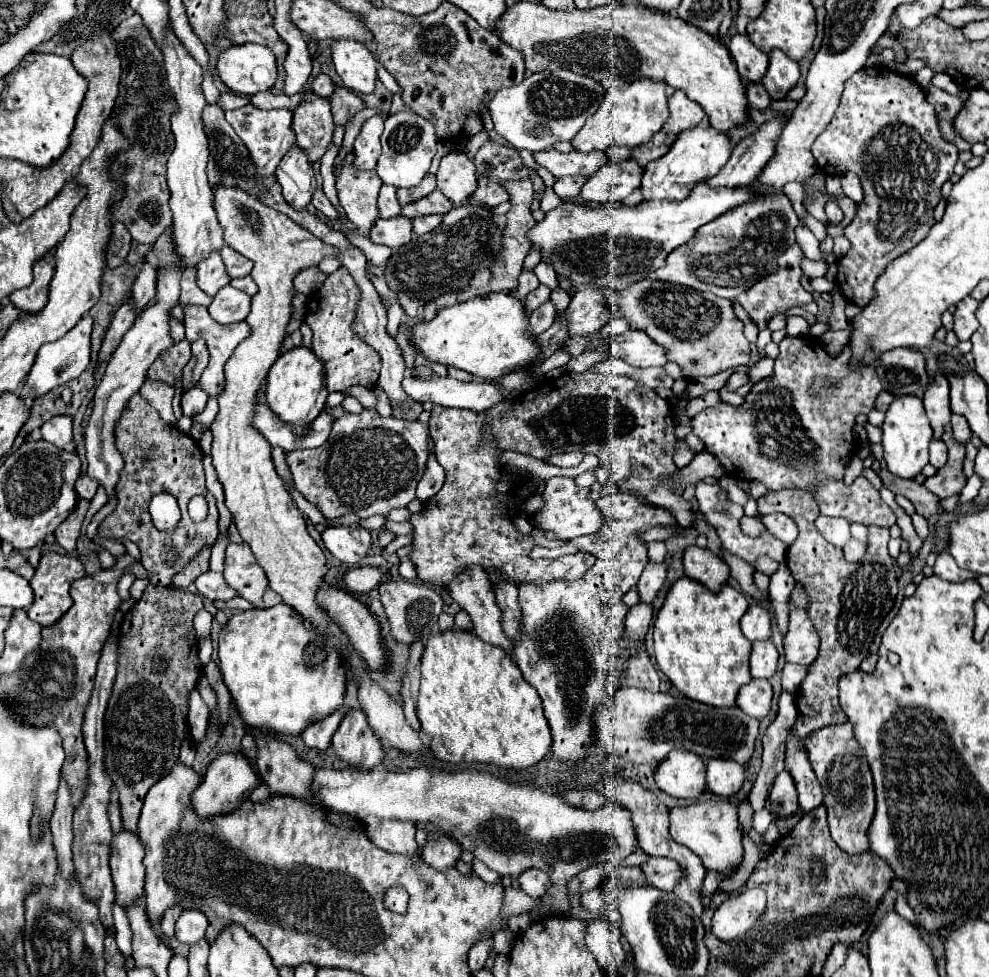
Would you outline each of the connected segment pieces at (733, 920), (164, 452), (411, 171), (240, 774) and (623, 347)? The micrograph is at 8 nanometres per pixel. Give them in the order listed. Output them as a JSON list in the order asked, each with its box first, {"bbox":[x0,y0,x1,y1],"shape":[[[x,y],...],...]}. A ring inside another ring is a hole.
[{"bbox":[712,887,766,941],"shape":[[[760,887],[748,889],[740,895],[730,895],[720,903],[712,915],[712,933],[720,941],[734,941],[742,937],[764,915],[766,895]]]},{"bbox":[98,393,218,587],"shape":[[[140,393],[132,395],[128,405],[124,405],[124,413],[116,423],[116,447],[124,457],[124,469],[120,471],[118,481],[118,507],[112,515],[108,515],[98,533],[104,539],[127,538],[140,547],[142,565],[148,571],[148,579],[154,585],[168,587],[172,583],[172,575],[182,571],[184,565],[208,543],[214,543],[218,537],[218,509],[216,499],[208,493],[204,485],[204,469],[202,469],[202,451],[194,449],[194,453],[184,453],[176,447],[180,431],[176,427],[162,421],[158,411],[144,399]],[[166,491],[176,495],[178,505],[182,507],[182,521],[176,531],[166,533],[158,531],[150,519],[150,497]],[[206,495],[208,497],[208,519],[202,523],[194,523],[186,511],[190,497]]]},{"bbox":[376,111,438,187],"shape":[[[400,111],[394,115],[388,115],[384,121],[384,133],[382,133],[382,155],[378,159],[376,173],[386,185],[394,187],[416,187],[424,175],[430,169],[432,157],[436,155],[438,147],[438,135],[436,127],[412,111]]]},{"bbox":[192,753,260,817],"shape":[[[224,753],[210,763],[202,783],[192,793],[192,809],[198,817],[216,817],[232,813],[244,803],[244,799],[250,795],[250,789],[254,789],[258,783],[260,775],[242,753]]]},{"bbox":[606,329,668,367],"shape":[[[630,329],[624,335],[606,337],[608,355],[626,361],[632,367],[664,367],[668,357],[662,345],[656,345],[646,333]]]}]

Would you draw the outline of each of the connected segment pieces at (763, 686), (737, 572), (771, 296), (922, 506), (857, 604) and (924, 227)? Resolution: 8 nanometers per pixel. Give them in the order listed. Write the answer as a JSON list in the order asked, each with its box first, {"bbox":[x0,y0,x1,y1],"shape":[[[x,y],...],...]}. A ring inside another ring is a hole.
[{"bbox":[736,679,772,719],"shape":[[[752,679],[748,685],[740,687],[736,697],[736,705],[754,719],[762,719],[770,711],[772,701],[772,685],[768,679]]]},{"bbox":[724,551,768,599],"shape":[[[724,551],[724,561],[728,563],[732,577],[738,579],[738,583],[740,583],[740,587],[742,587],[744,593],[748,593],[748,595],[752,595],[756,599],[768,599],[768,593],[758,591],[756,587],[752,587],[752,573],[754,573],[754,567],[752,565],[748,565],[746,561],[734,557],[734,555],[730,555],[726,551]]]},{"bbox":[736,245,814,329],"shape":[[[792,245],[786,249],[786,253],[780,257],[778,261],[778,271],[764,277],[762,281],[758,281],[754,287],[750,287],[746,293],[742,293],[736,301],[748,311],[748,315],[754,319],[754,323],[758,325],[758,329],[766,329],[768,327],[768,321],[778,315],[778,313],[786,313],[788,309],[792,307],[802,307],[806,303],[812,303],[814,297],[810,291],[806,291],[800,283],[802,279],[802,269],[800,269],[800,257],[804,253],[800,251],[798,245]]]},{"bbox":[880,469,940,519],"shape":[[[886,469],[880,471],[880,477],[882,477],[884,487],[888,487],[892,493],[900,493],[900,495],[908,497],[914,503],[918,515],[928,519],[928,517],[938,513],[940,497],[934,495],[932,491],[928,491],[924,485],[918,485],[916,481],[904,481],[902,477],[896,477],[896,475],[888,473]]]},{"bbox":[758,489,898,739],"shape":[[[784,489],[784,491],[768,491],[766,495],[762,495],[758,499],[758,509],[760,513],[786,513],[790,519],[794,519],[794,523],[798,525],[798,539],[794,541],[794,545],[788,549],[786,555],[786,565],[790,567],[794,579],[802,581],[808,595],[810,595],[810,619],[820,635],[820,653],[816,657],[816,661],[808,667],[808,673],[804,677],[804,681],[800,683],[800,691],[796,697],[798,703],[798,719],[794,723],[794,733],[804,739],[806,735],[810,735],[816,729],[822,729],[830,723],[844,723],[846,715],[838,705],[838,679],[848,673],[858,669],[860,661],[870,653],[868,647],[874,639],[874,633],[880,625],[880,621],[888,615],[888,611],[894,605],[896,593],[898,593],[898,583],[896,583],[896,571],[894,571],[894,563],[888,555],[888,541],[890,541],[890,531],[888,528],[882,528],[875,525],[868,527],[868,549],[866,555],[856,561],[856,563],[846,563],[842,549],[836,549],[834,545],[830,545],[814,527],[814,521],[818,517],[818,505],[814,503],[810,493],[798,491],[798,489]]]},{"bbox":[812,67,958,309],"shape":[[[864,67],[856,71],[846,83],[840,105],[828,123],[828,127],[816,137],[812,145],[812,155],[820,171],[852,171],[862,179],[864,199],[856,207],[856,215],[848,227],[844,227],[844,235],[850,239],[852,249],[848,255],[838,259],[838,287],[842,295],[858,305],[860,309],[868,305],[874,295],[874,281],[884,271],[884,267],[918,245],[934,225],[934,207],[940,201],[942,185],[952,177],[954,165],[958,161],[958,149],[952,143],[946,143],[940,137],[938,121],[934,107],[926,101],[924,89],[908,77],[900,77],[896,73],[878,69],[878,67]],[[892,129],[910,129],[912,133],[920,135],[928,147],[890,147]]]}]

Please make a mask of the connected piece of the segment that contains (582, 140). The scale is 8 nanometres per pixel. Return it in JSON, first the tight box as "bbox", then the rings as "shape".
{"bbox":[572,79,668,153],"shape":[[[648,79],[626,83],[624,87],[608,89],[608,95],[600,109],[588,119],[584,129],[572,139],[572,147],[578,153],[590,153],[594,149],[608,151],[608,147],[640,147],[646,145],[656,131],[662,129],[662,125],[668,119],[668,97],[664,93],[664,83],[654,83]]]}

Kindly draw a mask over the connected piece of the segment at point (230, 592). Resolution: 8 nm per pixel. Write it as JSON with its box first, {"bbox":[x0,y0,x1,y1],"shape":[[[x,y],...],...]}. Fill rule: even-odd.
{"bbox":[194,571,236,601],"shape":[[[206,571],[194,581],[194,585],[202,597],[208,597],[212,601],[228,601],[228,599],[236,597],[236,591],[228,587],[222,573]]]}

